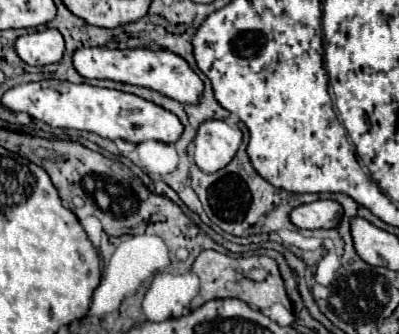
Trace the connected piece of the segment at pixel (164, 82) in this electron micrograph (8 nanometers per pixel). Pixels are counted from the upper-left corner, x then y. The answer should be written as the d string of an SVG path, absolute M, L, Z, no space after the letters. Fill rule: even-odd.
M89 47L89 49L77 49L73 53L73 67L85 79L111 79L111 81L121 81L129 85L141 85L141 87L159 91L181 103L197 103L203 91L203 83L197 77L197 73L191 71L185 59L181 59L179 55L171 51L153 51L153 49L123 49L121 51L121 49Z

